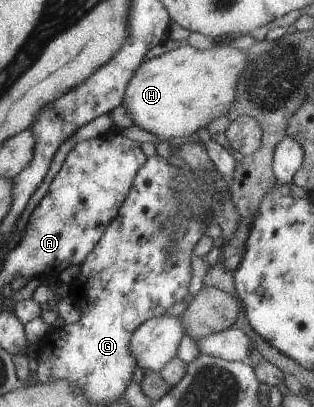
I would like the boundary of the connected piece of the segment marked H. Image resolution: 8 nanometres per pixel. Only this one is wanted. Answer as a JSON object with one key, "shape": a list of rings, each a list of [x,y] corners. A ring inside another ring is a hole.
{"shape":[[[184,43],[177,49],[160,53],[158,57],[141,62],[131,79],[128,79],[121,105],[125,105],[131,115],[132,125],[137,125],[139,129],[144,129],[159,139],[180,141],[195,138],[195,131],[205,128],[213,118],[226,114],[232,106],[236,83],[247,60],[245,51],[233,46],[213,45],[208,50],[198,50]]]}

